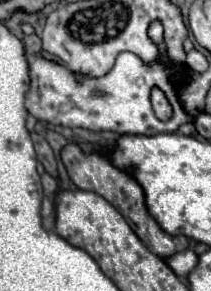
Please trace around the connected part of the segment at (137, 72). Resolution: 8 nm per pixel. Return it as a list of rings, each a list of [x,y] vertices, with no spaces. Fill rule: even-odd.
[[[159,19],[151,21],[149,25],[149,39],[159,47],[159,57],[153,63],[143,63],[135,53],[123,51],[113,69],[103,77],[79,77],[69,71],[65,65],[49,61],[45,57],[35,57],[29,63],[31,73],[31,89],[27,93],[27,111],[39,119],[53,125],[63,127],[83,127],[91,131],[115,131],[115,133],[133,133],[133,135],[157,135],[157,133],[171,133],[177,131],[179,125],[187,121],[195,121],[179,101],[179,85],[173,83],[171,75],[181,69],[181,65],[169,67],[167,59],[167,45],[163,41],[163,25]],[[153,87],[165,91],[171,107],[173,117],[163,123],[153,115],[149,93]]]

